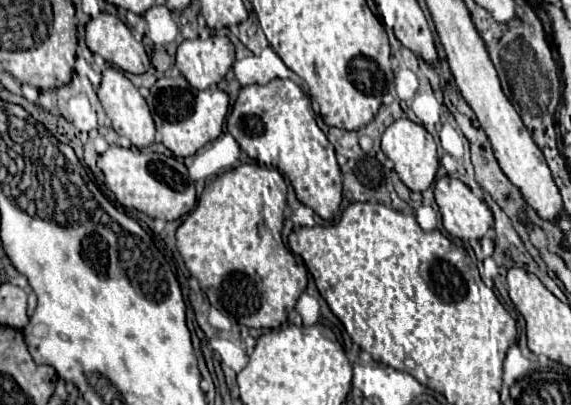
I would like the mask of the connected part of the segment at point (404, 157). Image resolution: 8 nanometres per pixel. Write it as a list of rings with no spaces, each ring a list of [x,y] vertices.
[[[397,119],[393,125],[387,127],[381,139],[381,149],[383,153],[394,163],[394,170],[399,175],[399,179],[411,191],[425,191],[435,179],[435,173],[439,169],[439,157],[437,157],[437,147],[433,137],[425,131],[423,125],[413,123],[409,119]]]

